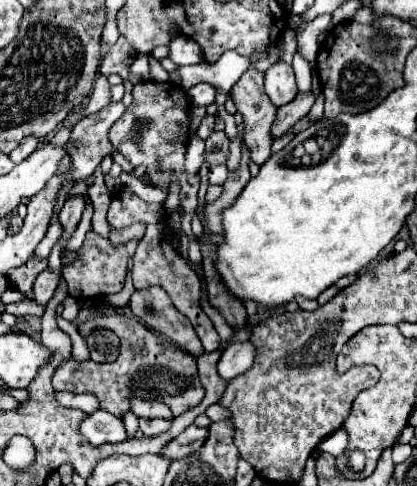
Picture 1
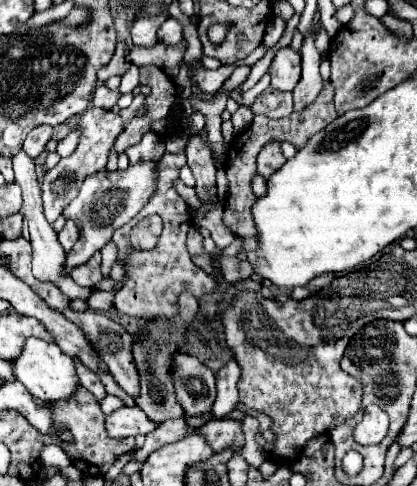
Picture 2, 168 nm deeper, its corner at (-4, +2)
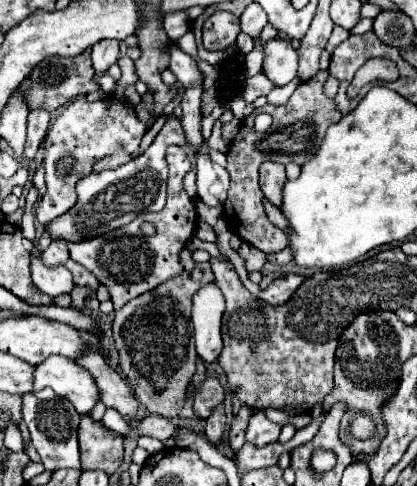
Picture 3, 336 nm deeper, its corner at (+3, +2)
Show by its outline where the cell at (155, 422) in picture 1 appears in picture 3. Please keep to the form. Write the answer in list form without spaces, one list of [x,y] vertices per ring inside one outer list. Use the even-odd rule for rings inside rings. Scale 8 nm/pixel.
[[[197,262],[193,270],[183,270],[179,276],[173,276],[165,284],[129,300],[115,312],[113,342],[119,352],[123,376],[151,414],[177,418],[185,406],[191,388],[189,384],[197,370],[191,304],[193,294],[209,282],[215,282],[209,262]]]

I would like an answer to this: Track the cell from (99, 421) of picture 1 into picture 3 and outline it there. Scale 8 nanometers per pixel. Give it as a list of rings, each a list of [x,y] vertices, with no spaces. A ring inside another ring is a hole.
[[[147,416],[147,418],[137,422],[135,430],[141,436],[149,434],[149,436],[155,436],[159,440],[169,440],[169,438],[173,438],[173,434],[177,430],[177,424],[173,424],[171,420],[167,420],[163,416]]]

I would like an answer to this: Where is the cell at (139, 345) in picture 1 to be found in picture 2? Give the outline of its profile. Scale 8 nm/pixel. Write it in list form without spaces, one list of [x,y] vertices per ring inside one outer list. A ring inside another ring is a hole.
[[[176,352],[172,356],[172,378],[176,400],[188,416],[210,412],[216,398],[216,378],[212,378],[208,366],[204,366],[196,356]]]

